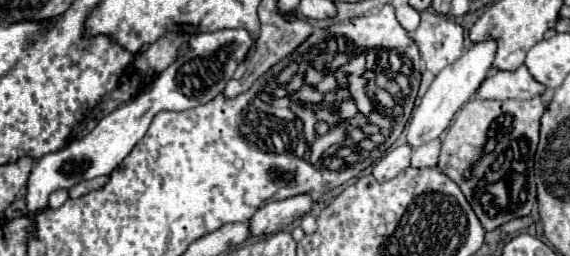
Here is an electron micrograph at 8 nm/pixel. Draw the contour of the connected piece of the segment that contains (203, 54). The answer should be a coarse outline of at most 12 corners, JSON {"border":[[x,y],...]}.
{"border":[[245,29],[197,33],[149,91],[43,155],[29,213],[109,175],[159,111],[215,99],[253,47]]}

